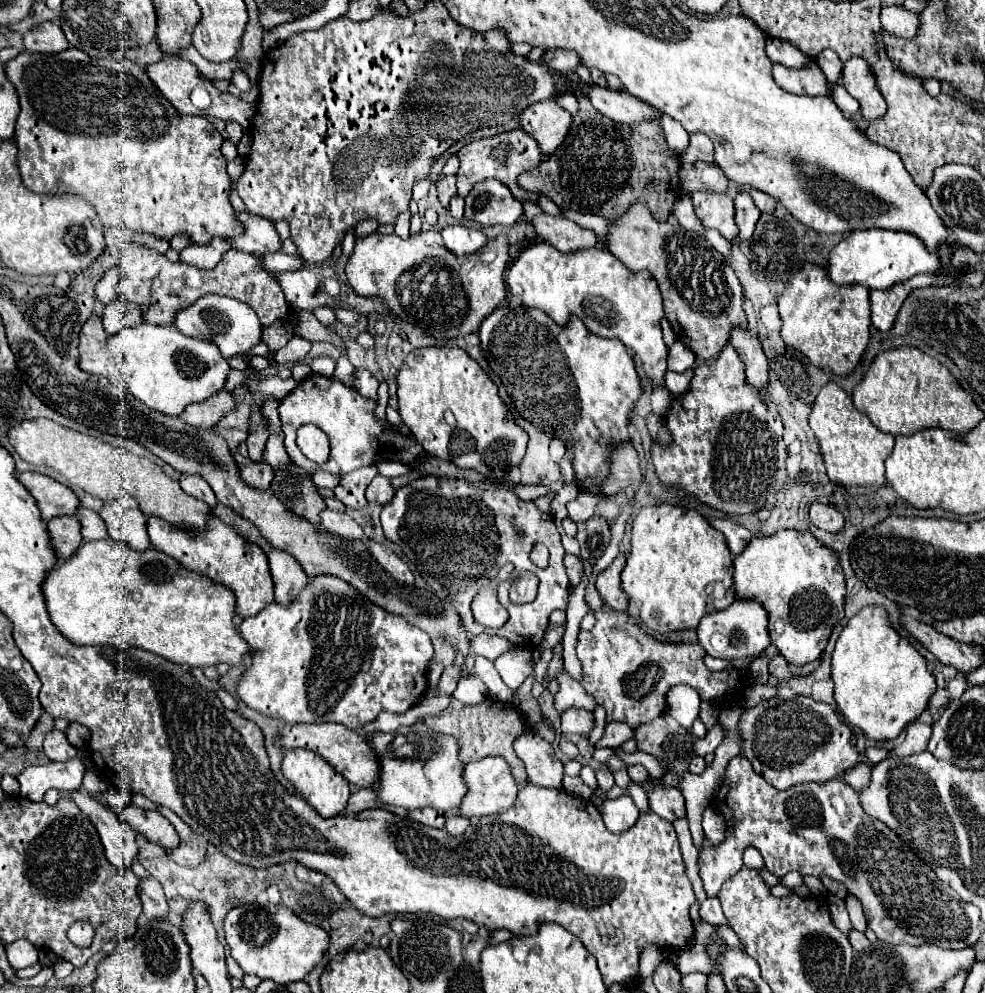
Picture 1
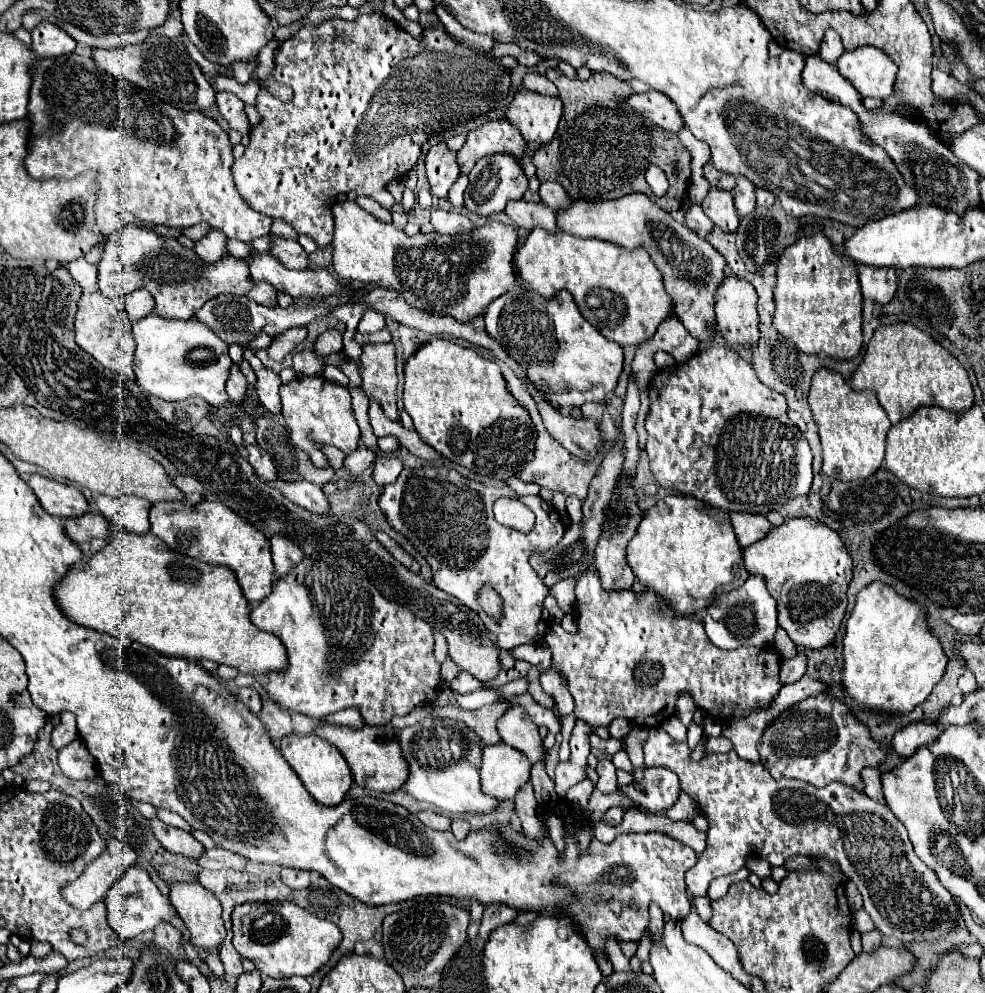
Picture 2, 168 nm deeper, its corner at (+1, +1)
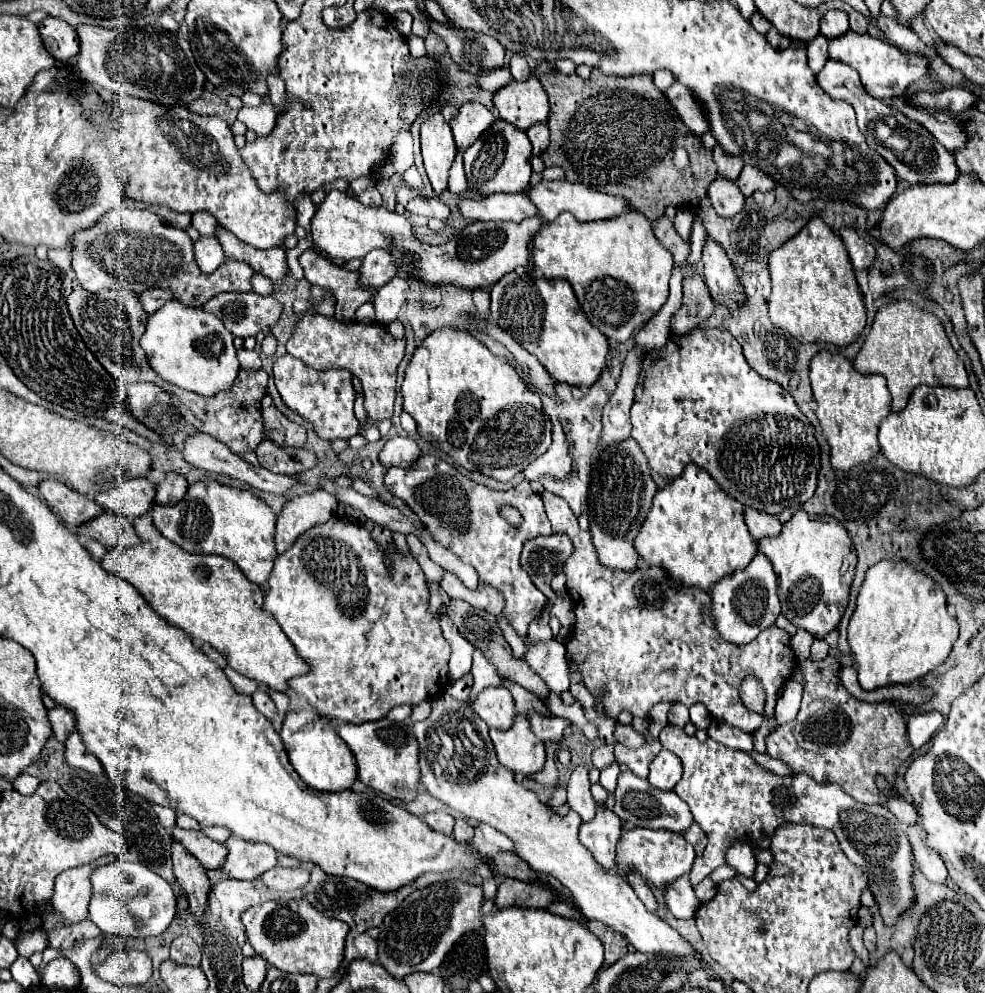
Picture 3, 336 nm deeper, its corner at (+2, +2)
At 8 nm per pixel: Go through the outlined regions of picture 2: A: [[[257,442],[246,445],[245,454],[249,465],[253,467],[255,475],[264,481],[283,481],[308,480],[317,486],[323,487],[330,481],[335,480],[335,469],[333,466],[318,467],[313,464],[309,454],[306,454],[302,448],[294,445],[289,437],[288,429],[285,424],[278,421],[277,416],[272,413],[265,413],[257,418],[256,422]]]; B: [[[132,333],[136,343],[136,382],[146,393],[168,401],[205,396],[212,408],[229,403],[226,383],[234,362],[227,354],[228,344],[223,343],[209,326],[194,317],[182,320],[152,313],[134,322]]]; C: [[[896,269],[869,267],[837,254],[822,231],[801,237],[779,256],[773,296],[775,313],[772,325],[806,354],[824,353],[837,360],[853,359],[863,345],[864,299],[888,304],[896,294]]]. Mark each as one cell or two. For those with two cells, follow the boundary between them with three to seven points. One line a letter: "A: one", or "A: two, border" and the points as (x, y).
A: two, border (255, 443), (258, 443), (271, 457), (278, 478)
B: one
C: two, border (856, 264), (858, 283), (864, 298)

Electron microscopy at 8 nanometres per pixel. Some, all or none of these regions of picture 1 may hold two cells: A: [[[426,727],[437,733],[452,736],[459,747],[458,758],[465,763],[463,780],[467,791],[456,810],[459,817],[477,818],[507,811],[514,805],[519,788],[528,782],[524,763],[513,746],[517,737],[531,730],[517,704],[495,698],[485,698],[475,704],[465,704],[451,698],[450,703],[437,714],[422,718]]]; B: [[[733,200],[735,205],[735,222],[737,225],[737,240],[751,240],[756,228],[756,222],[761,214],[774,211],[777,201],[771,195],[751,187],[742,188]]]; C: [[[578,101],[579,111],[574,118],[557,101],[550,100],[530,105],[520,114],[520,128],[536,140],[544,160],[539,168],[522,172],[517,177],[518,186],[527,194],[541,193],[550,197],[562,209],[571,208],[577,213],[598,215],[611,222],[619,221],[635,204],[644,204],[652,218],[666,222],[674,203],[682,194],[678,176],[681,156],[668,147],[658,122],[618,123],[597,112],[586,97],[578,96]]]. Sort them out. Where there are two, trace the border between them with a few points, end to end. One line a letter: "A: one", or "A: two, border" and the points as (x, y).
A: two, border (465, 764), (488, 756), (499, 756), (507, 764), (512, 780), (519, 787)
B: two, border (746, 188), (753, 204), (761, 213)
C: two, border (573, 118), (563, 142), (550, 155), (544, 158)

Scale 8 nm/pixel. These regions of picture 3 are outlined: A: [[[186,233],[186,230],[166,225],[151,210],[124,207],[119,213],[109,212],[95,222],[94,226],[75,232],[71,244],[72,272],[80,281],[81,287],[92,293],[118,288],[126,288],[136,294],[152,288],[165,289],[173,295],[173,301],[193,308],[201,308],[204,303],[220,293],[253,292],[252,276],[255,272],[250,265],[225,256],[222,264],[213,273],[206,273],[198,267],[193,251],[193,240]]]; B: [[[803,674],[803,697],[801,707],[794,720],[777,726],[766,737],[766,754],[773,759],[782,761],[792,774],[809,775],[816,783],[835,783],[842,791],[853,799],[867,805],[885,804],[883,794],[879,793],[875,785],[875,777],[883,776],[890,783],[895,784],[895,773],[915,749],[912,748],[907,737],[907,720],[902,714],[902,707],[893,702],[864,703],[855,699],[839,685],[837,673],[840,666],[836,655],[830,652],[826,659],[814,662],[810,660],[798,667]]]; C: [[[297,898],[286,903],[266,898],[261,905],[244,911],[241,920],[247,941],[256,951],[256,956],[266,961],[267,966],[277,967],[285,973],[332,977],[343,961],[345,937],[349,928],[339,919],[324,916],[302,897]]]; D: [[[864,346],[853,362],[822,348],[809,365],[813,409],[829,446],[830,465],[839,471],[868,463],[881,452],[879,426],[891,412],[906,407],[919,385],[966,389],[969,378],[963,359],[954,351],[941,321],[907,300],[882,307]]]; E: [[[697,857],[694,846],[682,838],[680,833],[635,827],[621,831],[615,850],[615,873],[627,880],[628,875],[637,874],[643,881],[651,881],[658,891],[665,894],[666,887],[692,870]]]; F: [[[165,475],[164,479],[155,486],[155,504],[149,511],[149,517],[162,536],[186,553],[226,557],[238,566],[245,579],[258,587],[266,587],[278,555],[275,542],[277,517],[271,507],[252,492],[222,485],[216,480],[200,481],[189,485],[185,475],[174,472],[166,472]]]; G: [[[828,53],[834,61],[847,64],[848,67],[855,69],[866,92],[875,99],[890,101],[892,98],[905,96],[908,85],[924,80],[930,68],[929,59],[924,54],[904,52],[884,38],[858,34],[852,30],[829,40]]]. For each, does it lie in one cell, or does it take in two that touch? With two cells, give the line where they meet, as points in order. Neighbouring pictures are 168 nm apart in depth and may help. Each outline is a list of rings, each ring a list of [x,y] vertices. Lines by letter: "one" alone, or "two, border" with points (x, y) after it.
A: one
B: one
C: one
D: two, border (853, 362), (853, 367), (862, 374), (880, 374), (885, 379), (891, 399), (891, 411)
E: one
F: two, border (189, 485), (179, 501), (171, 504), (155, 504)
G: one

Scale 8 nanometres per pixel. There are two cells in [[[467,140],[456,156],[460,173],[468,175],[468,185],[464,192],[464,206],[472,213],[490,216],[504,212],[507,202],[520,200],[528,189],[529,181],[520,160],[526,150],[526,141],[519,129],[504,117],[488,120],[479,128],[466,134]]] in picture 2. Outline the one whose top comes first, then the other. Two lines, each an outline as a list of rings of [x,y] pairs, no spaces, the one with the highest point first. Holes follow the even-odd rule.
[[[504,117],[488,120],[466,134],[467,140],[456,156],[460,173],[469,175],[479,157],[496,153],[511,153],[517,159],[524,156],[526,141],[519,129]]]
[[[511,153],[488,154],[479,157],[475,167],[468,175],[468,185],[464,192],[464,206],[472,213],[480,216],[490,216],[493,213],[504,212],[507,202],[520,200],[528,189],[529,181],[520,159]]]

